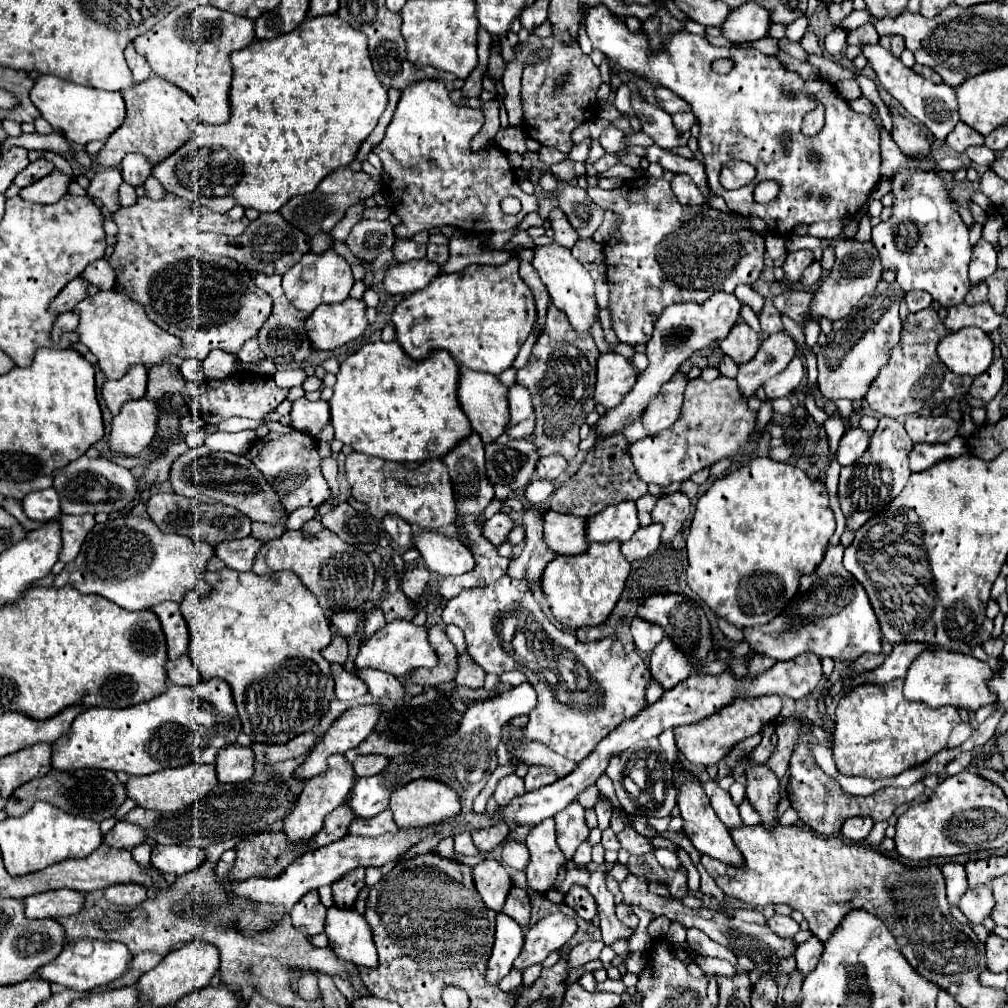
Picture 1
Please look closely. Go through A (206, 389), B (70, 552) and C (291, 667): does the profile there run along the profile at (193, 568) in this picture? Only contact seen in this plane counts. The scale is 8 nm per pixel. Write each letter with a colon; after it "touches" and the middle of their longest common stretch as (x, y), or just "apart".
A: apart
B: touches (82, 544)
C: touches (188, 592)

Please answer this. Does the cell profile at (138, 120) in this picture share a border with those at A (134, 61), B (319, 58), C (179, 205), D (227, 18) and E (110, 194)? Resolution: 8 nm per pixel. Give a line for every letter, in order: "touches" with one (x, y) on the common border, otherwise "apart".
A: touches (143, 81)
B: touches (180, 146)
C: apart
D: touches (180, 89)
E: touches (108, 167)

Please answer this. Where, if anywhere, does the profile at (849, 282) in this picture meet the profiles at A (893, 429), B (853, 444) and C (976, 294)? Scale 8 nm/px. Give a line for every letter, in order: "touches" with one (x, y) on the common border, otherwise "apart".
A: apart
B: apart
C: apart

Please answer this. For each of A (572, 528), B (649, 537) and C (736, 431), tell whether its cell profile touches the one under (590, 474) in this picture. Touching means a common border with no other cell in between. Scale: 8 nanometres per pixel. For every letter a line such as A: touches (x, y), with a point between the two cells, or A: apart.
A: touches (567, 513)
B: apart
C: touches (635, 471)

